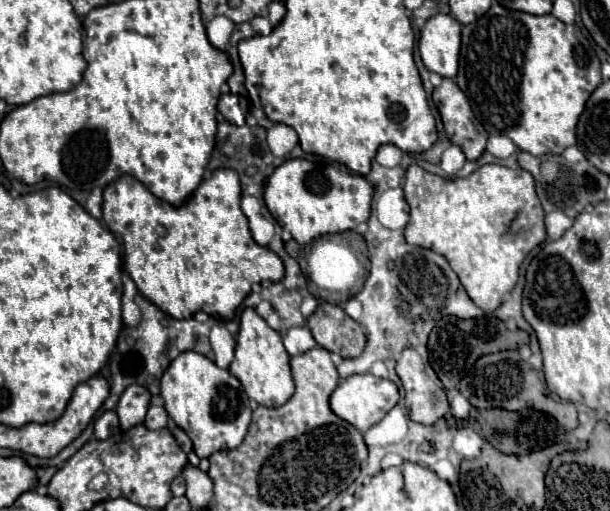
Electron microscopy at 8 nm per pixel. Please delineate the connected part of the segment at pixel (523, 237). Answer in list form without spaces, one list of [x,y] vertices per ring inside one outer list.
[[[410,164],[404,178],[404,196],[410,206],[410,220],[404,230],[406,242],[444,256],[458,274],[470,300],[486,312],[494,312],[502,304],[518,280],[520,262],[536,244],[546,240],[544,210],[534,190],[534,178],[522,168],[484,164],[466,178],[442,178],[422,170],[418,164]]]

